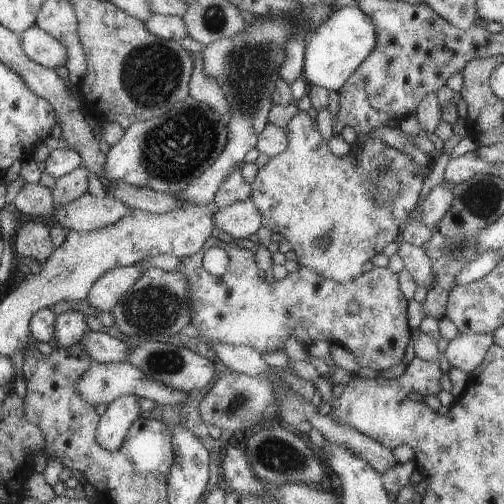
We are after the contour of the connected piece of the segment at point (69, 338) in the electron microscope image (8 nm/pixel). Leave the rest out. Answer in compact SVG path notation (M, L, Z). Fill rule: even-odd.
M68 310L58 315L54 324L52 345L58 348L79 343L84 338L84 334L89 331L87 317L82 311L77 310Z

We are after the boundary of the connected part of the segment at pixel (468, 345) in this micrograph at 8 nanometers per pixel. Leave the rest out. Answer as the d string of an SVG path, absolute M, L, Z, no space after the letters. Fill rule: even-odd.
M458 333L454 340L448 342L448 348L442 356L450 362L452 368L460 368L462 372L471 373L487 356L487 352L494 346L493 333L474 334Z

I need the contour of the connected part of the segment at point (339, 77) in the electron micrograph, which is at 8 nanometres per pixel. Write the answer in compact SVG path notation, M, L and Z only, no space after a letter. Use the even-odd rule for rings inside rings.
M343 6L331 13L331 18L310 35L303 76L308 85L339 91L378 44L379 32L372 18L357 6Z

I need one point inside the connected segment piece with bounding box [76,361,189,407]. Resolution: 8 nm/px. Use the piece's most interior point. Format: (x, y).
(103, 383)

